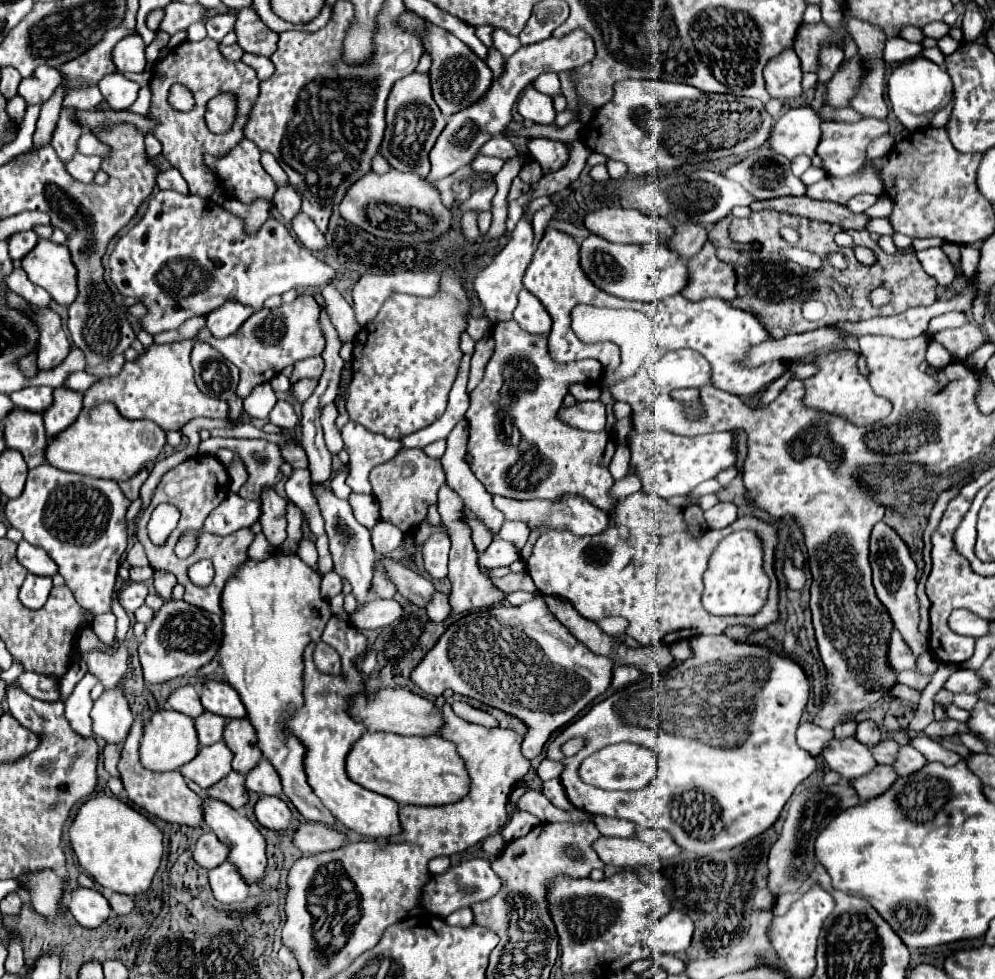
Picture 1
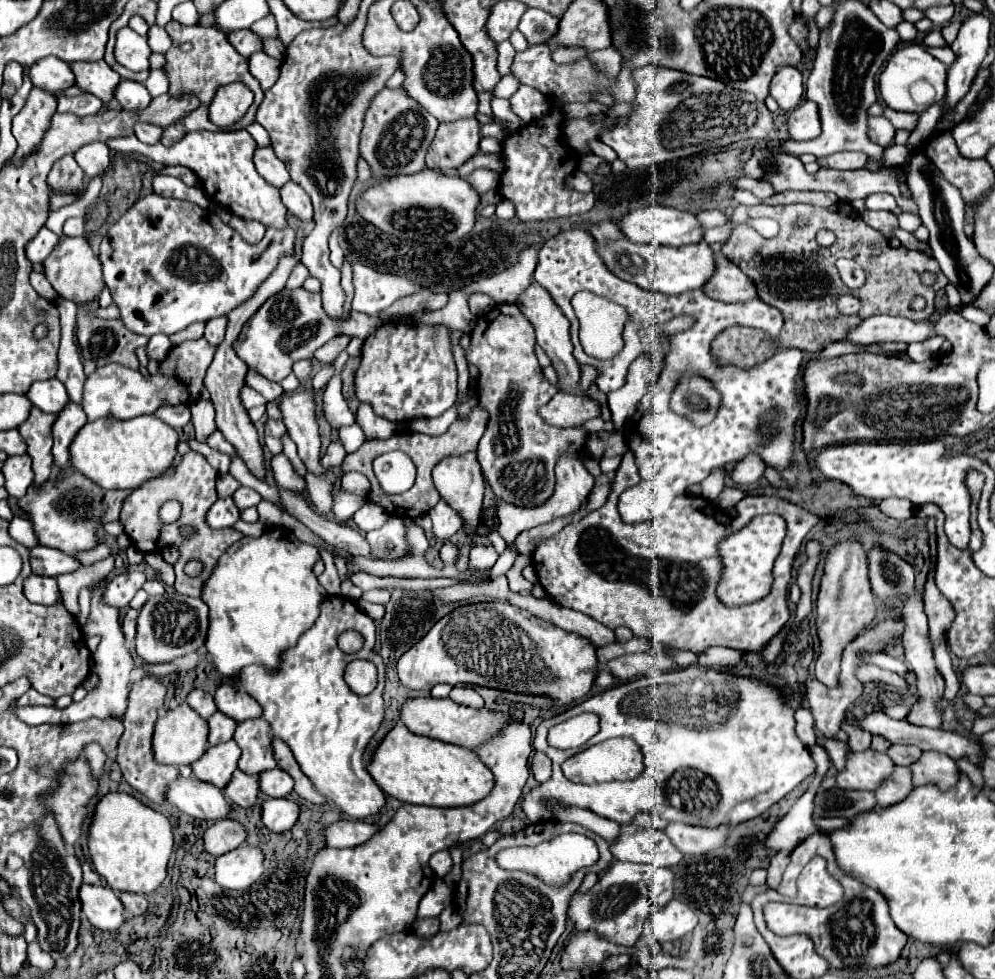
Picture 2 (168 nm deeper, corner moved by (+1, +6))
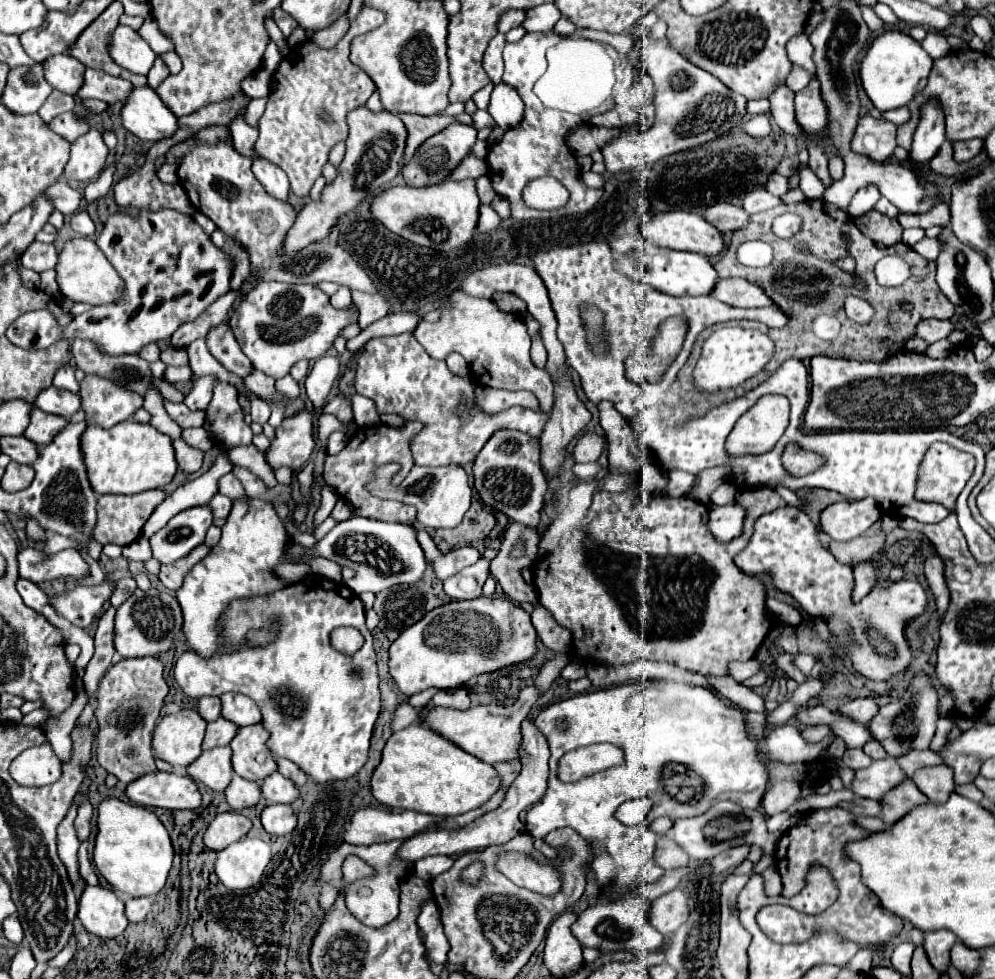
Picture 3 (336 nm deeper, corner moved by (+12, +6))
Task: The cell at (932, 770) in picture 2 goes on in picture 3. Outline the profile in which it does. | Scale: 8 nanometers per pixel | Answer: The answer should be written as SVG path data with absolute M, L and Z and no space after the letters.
M946 764L920 768L914 772L912 780L930 802L938 804L946 802L950 792L954 790L954 772Z

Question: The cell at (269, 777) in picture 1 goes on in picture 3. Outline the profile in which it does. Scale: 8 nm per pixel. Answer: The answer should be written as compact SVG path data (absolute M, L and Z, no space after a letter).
M280 772L270 774L262 780L262 796L266 802L282 802L282 804L290 804L298 798L298 788L294 786L294 782L290 782L288 778L284 778Z

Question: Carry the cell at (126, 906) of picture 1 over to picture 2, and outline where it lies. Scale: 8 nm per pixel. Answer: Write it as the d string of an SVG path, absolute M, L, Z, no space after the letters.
M123 892L123 894L119 894L119 898L121 898L121 902L123 902L129 916L141 916L141 914L145 914L145 910L149 906L149 902L147 902L147 898L143 894Z

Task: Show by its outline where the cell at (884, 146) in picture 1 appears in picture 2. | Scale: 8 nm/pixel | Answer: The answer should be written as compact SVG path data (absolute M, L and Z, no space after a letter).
M843 152L843 154L831 154L825 158L817 160L819 166L829 166L829 168L839 168L839 170L859 170L865 166L867 156L861 152Z

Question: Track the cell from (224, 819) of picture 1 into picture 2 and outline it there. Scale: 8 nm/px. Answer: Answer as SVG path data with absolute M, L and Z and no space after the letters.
M179 776L177 780L173 780L165 790L165 800L197 820L227 818L227 812L231 808L231 802L223 798L217 786L201 782L195 776Z

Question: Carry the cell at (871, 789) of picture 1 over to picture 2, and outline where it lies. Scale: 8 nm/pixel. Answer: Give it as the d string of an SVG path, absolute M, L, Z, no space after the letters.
M895 766L893 776L889 780L885 780L885 784L879 790L875 790L879 808L893 806L893 804L905 800L911 790L913 790L911 770L909 768L903 768L903 766Z

